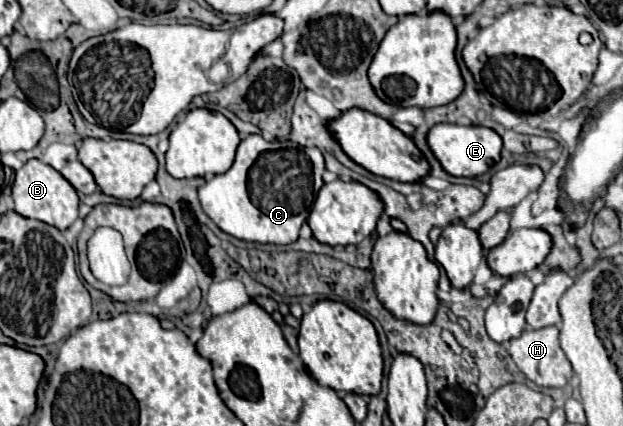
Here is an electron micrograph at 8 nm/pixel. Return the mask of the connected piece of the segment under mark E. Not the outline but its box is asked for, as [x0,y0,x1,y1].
[427,124,501,176]

